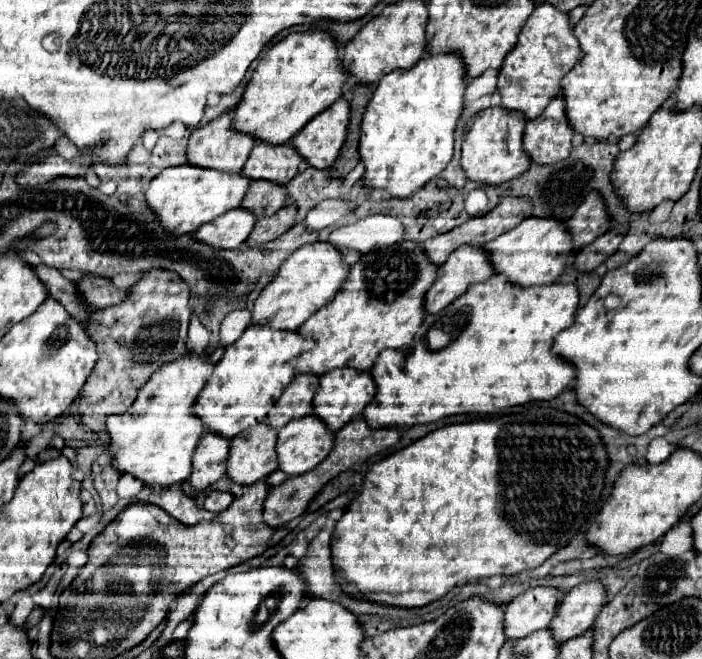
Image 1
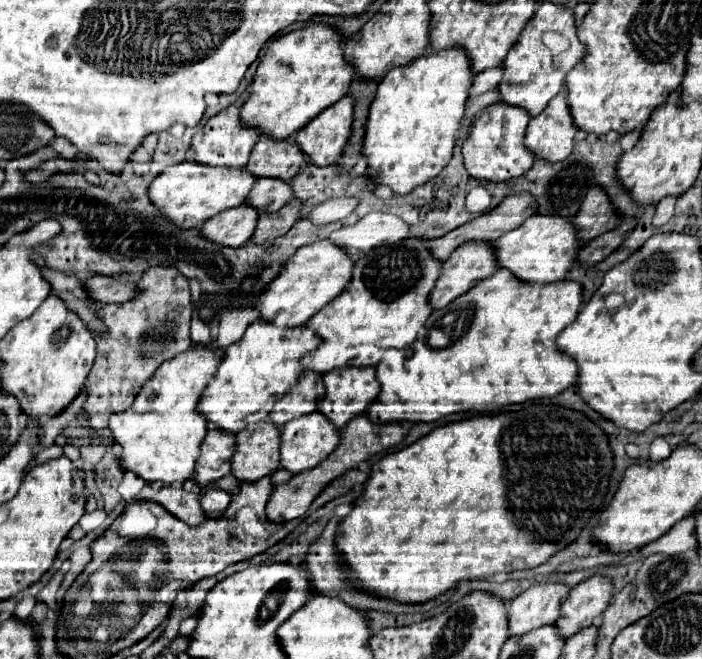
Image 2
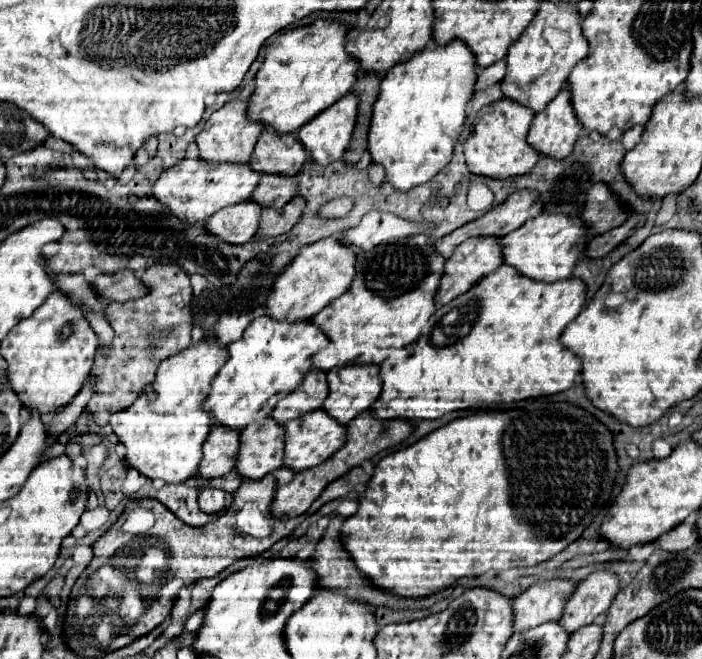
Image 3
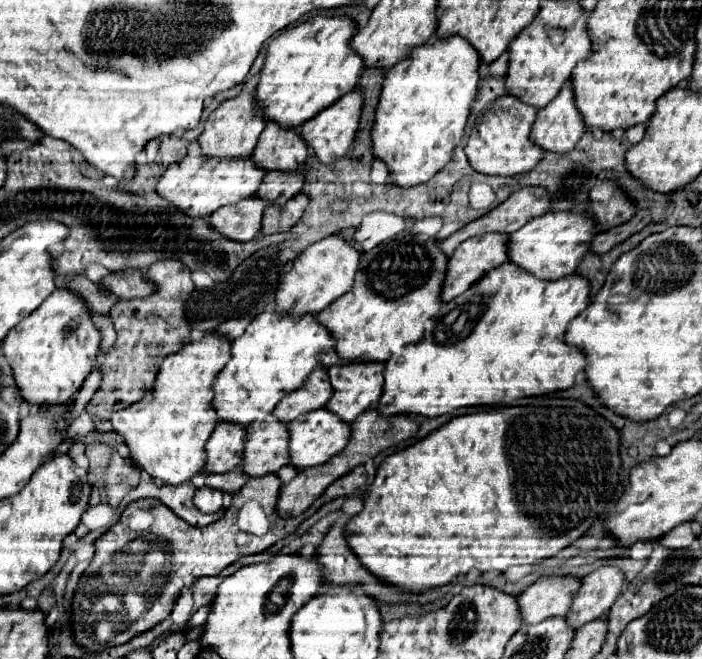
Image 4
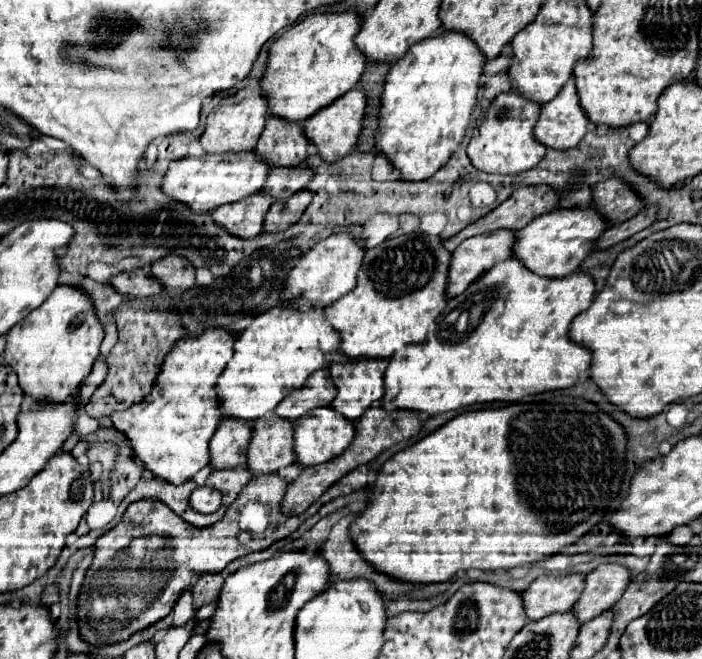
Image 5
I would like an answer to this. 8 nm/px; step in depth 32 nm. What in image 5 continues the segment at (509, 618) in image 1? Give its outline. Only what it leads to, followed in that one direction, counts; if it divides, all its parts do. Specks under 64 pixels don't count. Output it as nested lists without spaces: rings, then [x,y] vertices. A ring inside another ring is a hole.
[[[542,574],[522,594],[528,622],[572,610],[584,588],[584,574]]]

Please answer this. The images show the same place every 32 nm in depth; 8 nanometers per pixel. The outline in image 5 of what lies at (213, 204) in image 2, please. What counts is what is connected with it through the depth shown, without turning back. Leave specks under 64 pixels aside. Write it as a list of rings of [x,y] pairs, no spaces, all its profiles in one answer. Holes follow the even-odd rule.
[[[240,152],[240,154],[226,154],[226,156],[202,156],[202,158],[182,158],[168,166],[168,172],[160,184],[160,190],[170,198],[176,200],[192,212],[212,212],[218,206],[232,204],[250,196],[252,192],[260,192],[262,184],[266,182],[270,166],[256,158],[256,152]]]

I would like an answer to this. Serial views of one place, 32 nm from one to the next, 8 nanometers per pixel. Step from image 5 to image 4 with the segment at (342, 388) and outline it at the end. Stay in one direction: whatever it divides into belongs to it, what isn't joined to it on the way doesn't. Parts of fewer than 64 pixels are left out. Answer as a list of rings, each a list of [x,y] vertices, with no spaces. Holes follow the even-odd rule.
[[[352,362],[328,368],[334,392],[326,408],[350,424],[382,396],[382,370],[378,362]]]

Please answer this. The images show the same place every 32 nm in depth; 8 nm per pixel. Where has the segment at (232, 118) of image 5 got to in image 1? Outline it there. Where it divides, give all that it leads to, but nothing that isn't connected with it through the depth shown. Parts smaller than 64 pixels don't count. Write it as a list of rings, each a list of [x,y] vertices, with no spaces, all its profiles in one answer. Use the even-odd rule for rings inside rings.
[[[226,112],[220,118],[208,122],[206,126],[200,126],[198,130],[194,130],[194,134],[188,140],[188,148],[186,148],[186,158],[188,164],[198,166],[198,168],[212,168],[212,170],[222,170],[222,172],[240,172],[242,166],[248,160],[248,154],[254,146],[252,136],[242,136],[238,132],[232,132],[232,116],[234,112]]]

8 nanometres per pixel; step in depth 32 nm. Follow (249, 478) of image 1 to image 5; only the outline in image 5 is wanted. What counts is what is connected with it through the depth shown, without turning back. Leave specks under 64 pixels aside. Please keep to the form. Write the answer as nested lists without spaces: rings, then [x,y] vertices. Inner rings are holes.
[[[276,414],[252,422],[246,458],[246,466],[254,476],[278,472],[280,468],[294,464],[292,422],[276,418]]]

